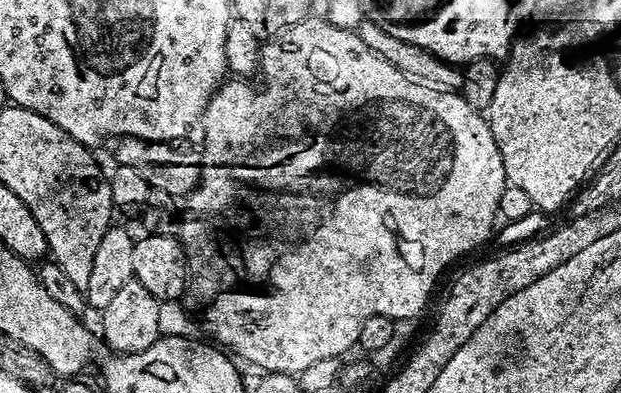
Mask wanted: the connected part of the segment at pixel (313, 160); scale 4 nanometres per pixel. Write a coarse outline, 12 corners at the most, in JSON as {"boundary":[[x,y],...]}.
{"boundary":[[306,18],[201,116],[179,239],[262,373],[488,242],[488,119]]}

